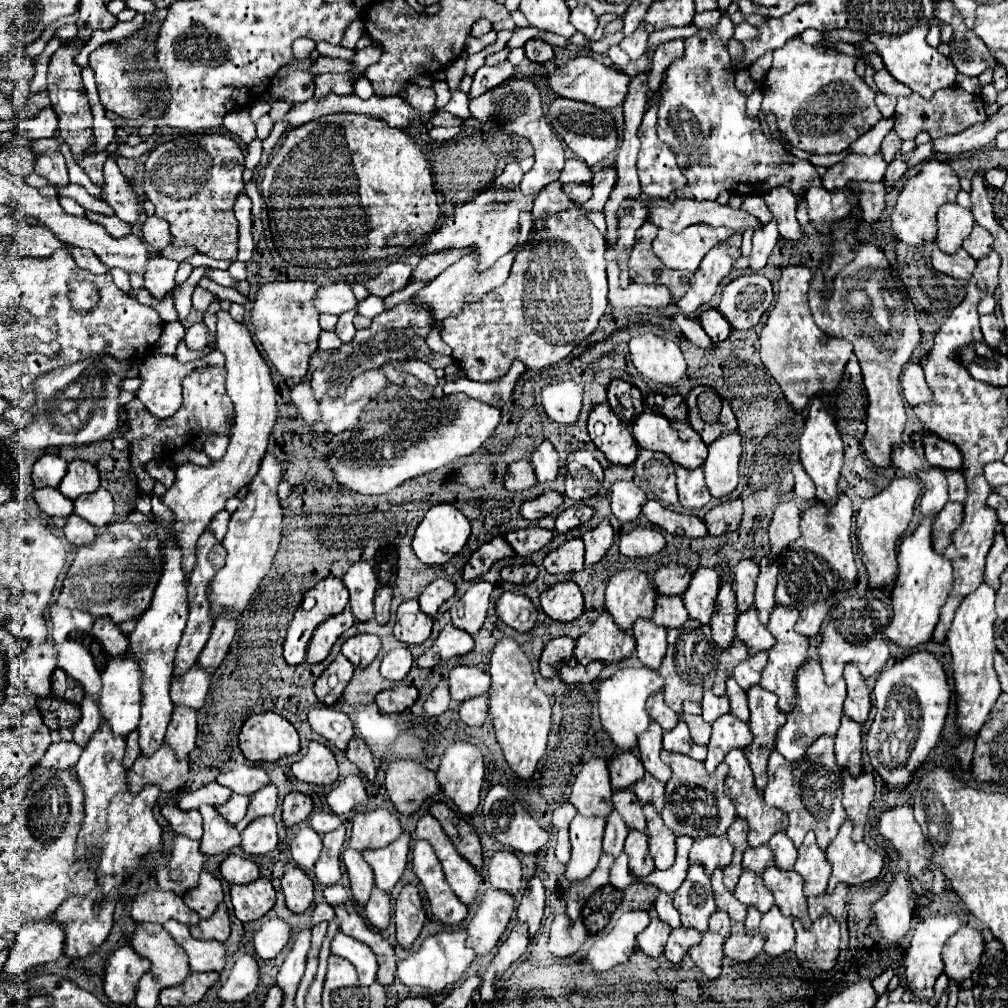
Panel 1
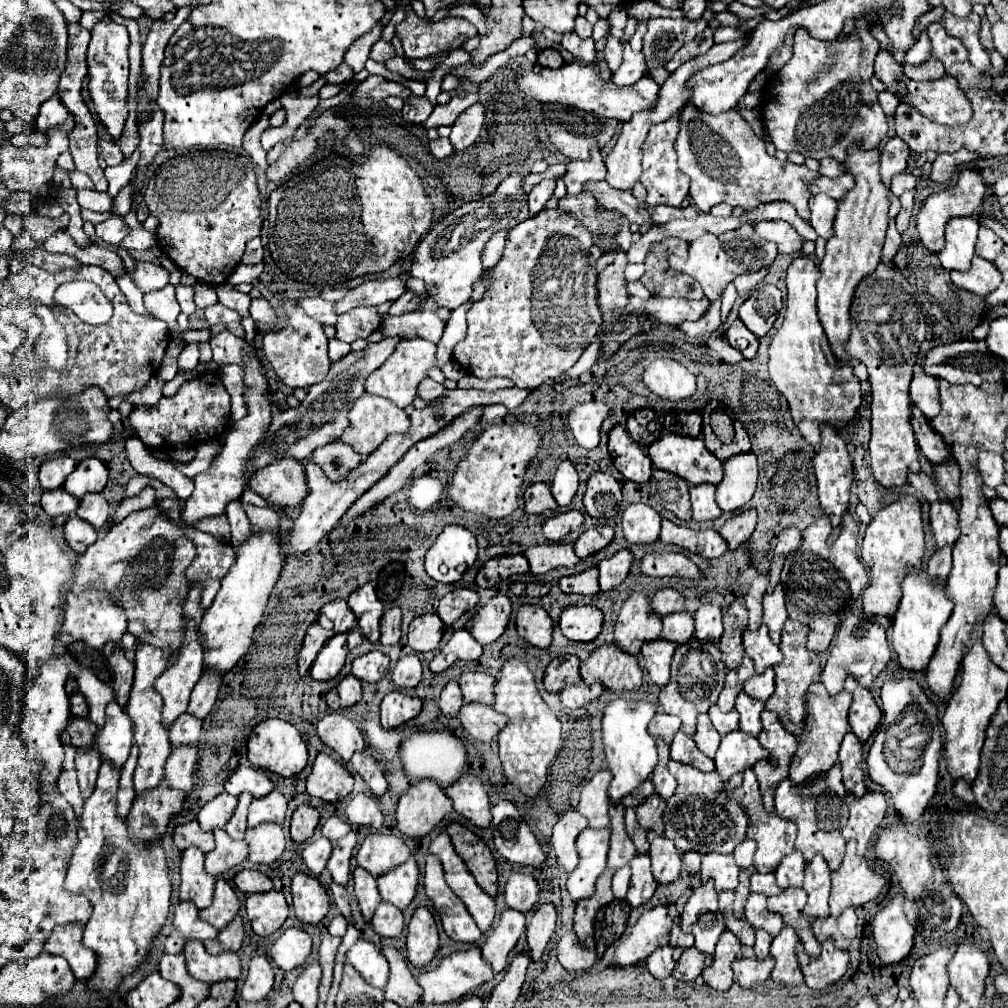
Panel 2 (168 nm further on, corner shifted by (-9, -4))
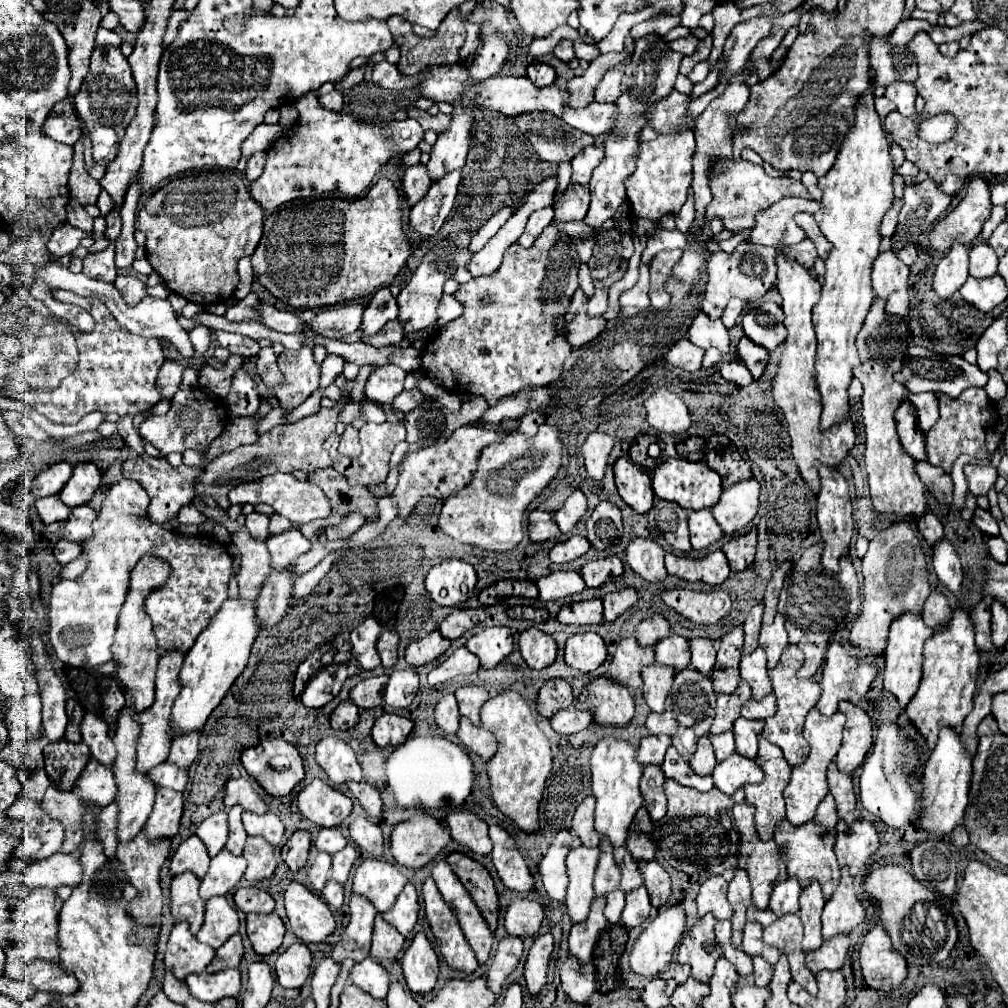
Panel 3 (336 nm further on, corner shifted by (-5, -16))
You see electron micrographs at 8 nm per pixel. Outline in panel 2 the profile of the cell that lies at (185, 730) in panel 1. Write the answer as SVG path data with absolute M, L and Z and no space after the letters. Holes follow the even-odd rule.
M183 744L173 748L165 766L165 778L173 788L185 792L193 788L193 768L197 762L197 750L199 748L195 744Z

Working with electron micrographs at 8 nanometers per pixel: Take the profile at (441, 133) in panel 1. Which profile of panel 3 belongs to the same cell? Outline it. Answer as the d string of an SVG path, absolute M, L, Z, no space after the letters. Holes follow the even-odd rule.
M415 164L405 170L403 178L403 194L405 194L405 204L411 208L415 206L429 190L431 180L427 176L427 168L423 164Z

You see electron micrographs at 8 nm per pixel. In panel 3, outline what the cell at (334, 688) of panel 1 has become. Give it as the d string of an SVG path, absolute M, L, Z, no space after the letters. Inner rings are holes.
M351 700L341 702L341 704L335 708L335 712L331 714L331 726L333 726L335 730L349 730L349 728L353 728L357 722L359 722L359 708L357 708Z

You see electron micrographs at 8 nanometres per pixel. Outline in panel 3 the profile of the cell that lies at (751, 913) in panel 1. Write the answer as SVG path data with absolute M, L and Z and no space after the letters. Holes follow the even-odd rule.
M753 958L753 964L755 964L755 970L753 970L753 978L755 978L755 984L757 986L767 986L771 982L771 976L773 976L773 968L769 964L765 964L765 960L759 960L759 958Z

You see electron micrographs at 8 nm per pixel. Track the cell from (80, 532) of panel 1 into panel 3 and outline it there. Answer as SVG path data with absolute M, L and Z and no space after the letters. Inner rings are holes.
M59 540L55 544L55 550L53 550L55 558L59 564L69 564L71 560L75 560L79 554L81 554L81 546L79 542L71 542L71 540Z

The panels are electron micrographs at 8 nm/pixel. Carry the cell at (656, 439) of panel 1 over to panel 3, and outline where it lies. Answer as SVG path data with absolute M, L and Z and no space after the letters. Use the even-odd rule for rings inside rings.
M669 458L653 470L653 490L661 500L679 504L685 510L713 508L721 496L721 478L707 468L705 462L687 462L683 458Z

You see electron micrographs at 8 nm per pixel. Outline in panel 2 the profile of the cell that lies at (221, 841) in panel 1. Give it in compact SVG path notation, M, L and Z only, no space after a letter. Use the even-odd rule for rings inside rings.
M215 828L215 850L205 856L205 870L213 876L221 876L229 868L241 864L247 858L247 842L233 840L223 828Z

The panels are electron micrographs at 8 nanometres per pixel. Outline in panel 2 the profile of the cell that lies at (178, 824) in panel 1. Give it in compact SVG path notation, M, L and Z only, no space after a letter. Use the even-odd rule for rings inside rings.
M191 820L187 824L179 824L173 832L173 842L179 850L185 850L189 846L197 846L201 848L205 854L211 852L215 848L215 840L213 840L213 832L203 832L199 828L197 820Z

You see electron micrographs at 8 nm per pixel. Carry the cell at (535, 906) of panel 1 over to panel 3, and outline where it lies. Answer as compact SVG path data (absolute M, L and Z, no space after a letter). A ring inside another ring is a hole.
M541 934L535 938L525 960L525 982L531 996L537 996L547 984L547 968L553 952L553 936Z

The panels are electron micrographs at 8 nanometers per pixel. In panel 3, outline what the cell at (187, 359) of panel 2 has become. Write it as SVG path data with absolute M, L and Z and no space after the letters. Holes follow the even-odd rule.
M165 362L163 368L159 370L159 376L157 376L157 388L161 390L161 398L163 400L171 400L173 394L179 390L179 384L181 384L181 376L183 376L183 364L177 364L177 362Z

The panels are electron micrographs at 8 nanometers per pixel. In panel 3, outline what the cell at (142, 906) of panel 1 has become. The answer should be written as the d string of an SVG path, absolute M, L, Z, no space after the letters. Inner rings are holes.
M177 922L173 926L165 950L165 968L173 972L179 980L185 980L189 974L205 972L213 956L215 950L211 946L201 944L191 934L187 922Z

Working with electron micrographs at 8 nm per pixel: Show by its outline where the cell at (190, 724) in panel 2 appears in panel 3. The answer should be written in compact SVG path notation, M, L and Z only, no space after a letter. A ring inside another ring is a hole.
M167 762L159 764L159 768L153 768L149 772L149 778L157 788L171 788L175 792L183 792L187 784L187 772L179 772L179 768Z

